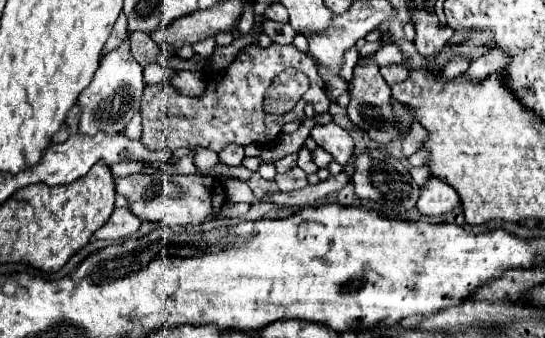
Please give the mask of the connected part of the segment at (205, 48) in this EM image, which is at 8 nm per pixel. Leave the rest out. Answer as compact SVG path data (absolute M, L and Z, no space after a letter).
M205 39L205 41L193 43L193 51L199 53L203 59L207 59L213 53L213 47L215 47L215 39Z

